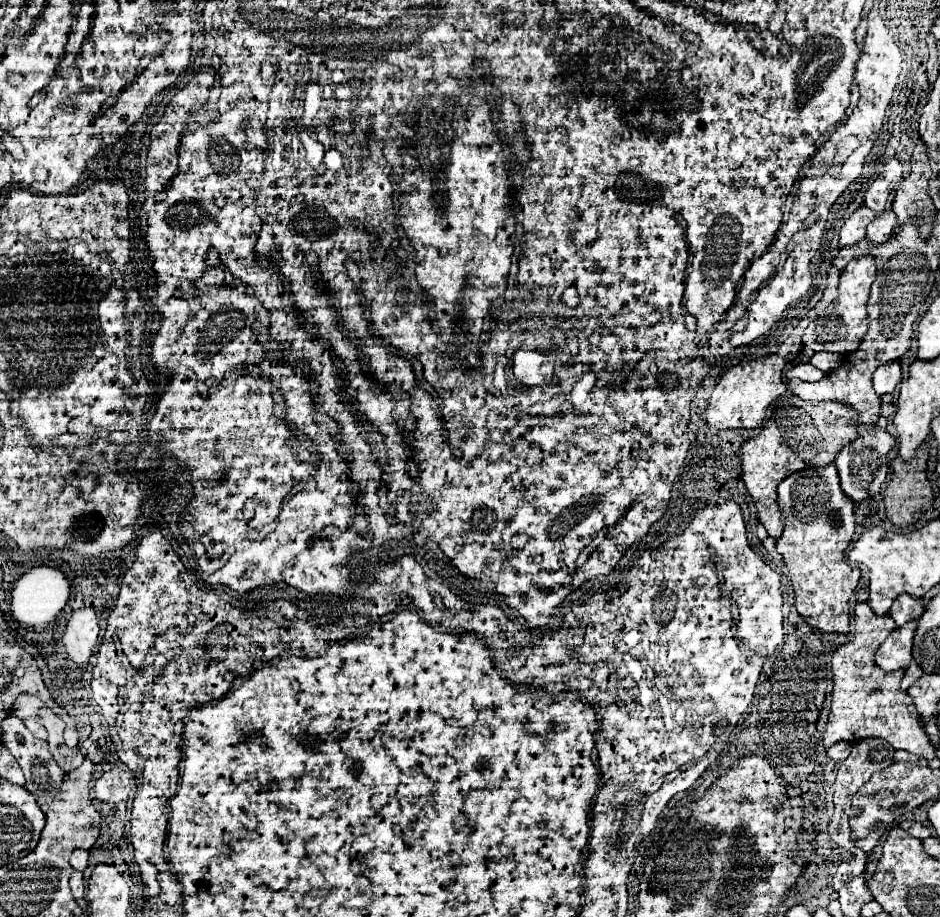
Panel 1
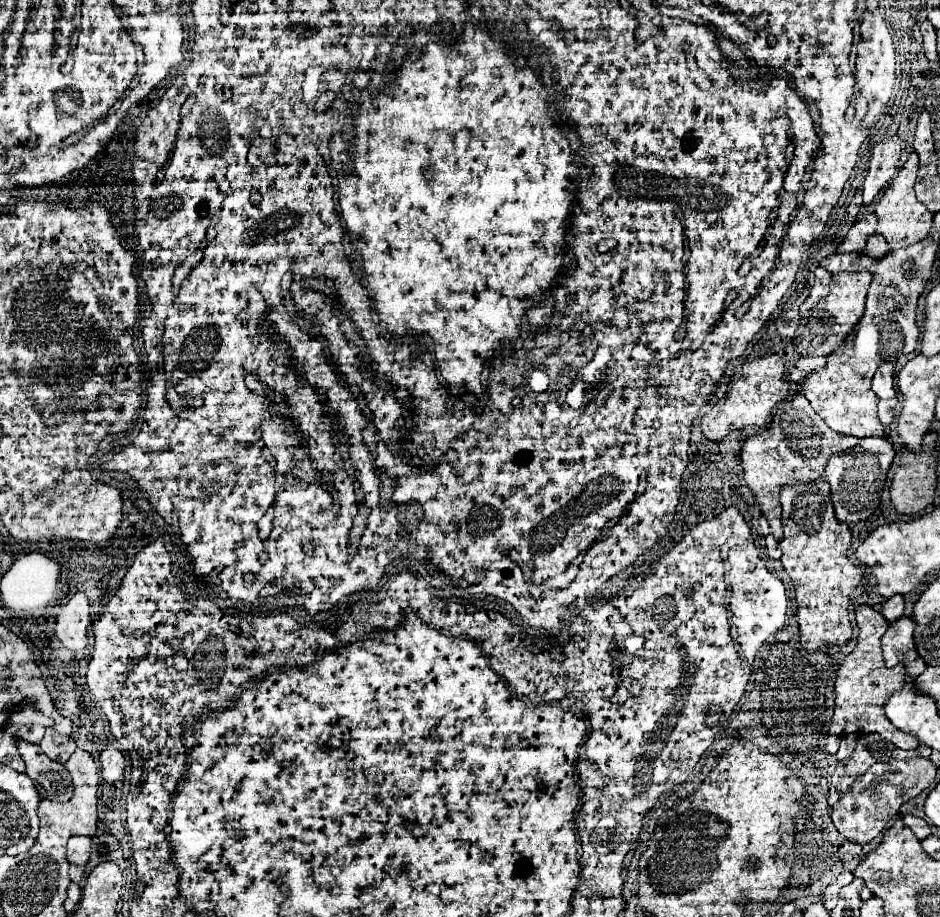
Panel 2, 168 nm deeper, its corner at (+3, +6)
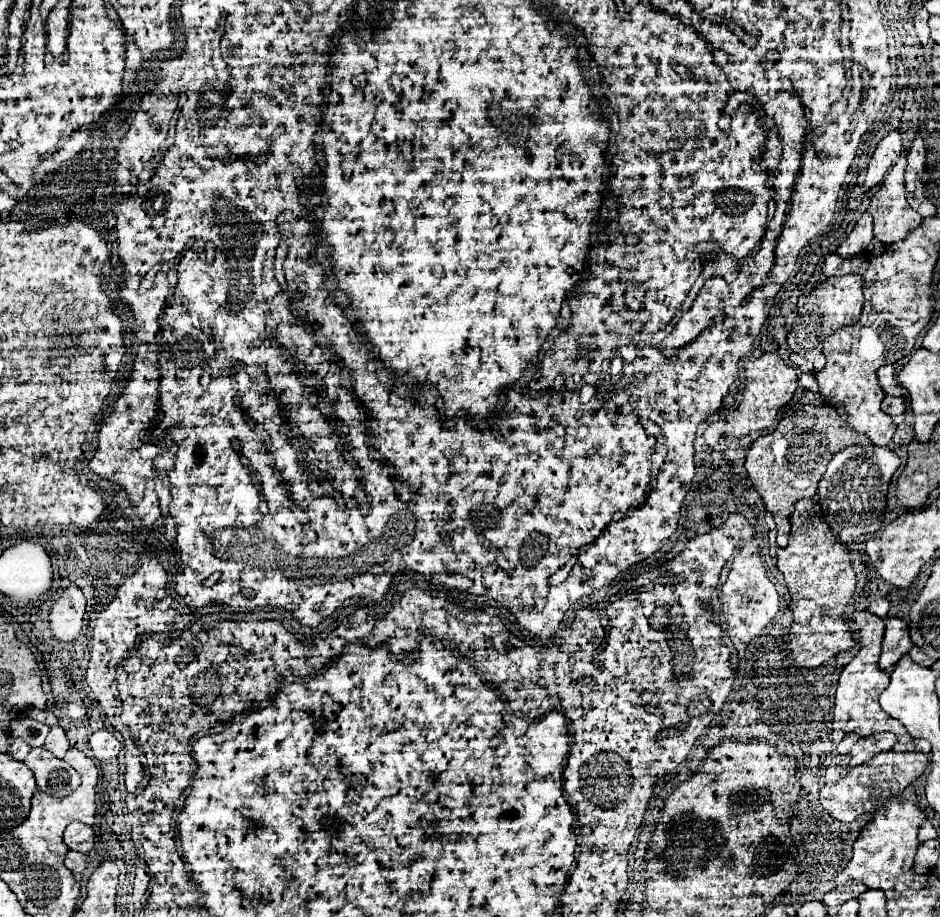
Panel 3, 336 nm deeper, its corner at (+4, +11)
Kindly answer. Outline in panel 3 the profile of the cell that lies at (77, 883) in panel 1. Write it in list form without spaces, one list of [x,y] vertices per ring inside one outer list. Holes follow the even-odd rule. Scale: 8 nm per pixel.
[[[70,850],[70,852],[66,854],[66,858],[64,858],[64,864],[66,864],[68,870],[72,870],[72,872],[76,872],[76,874],[82,874],[84,868],[86,868],[86,858],[84,858],[84,854]]]

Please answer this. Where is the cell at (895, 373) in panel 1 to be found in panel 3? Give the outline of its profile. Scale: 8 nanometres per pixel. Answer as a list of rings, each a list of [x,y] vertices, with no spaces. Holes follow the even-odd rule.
[[[882,366],[882,368],[878,370],[878,380],[880,380],[882,390],[884,390],[888,396],[902,396],[902,388],[900,388],[900,384],[896,382],[896,376],[894,376],[894,366]]]

